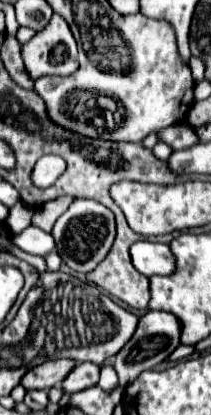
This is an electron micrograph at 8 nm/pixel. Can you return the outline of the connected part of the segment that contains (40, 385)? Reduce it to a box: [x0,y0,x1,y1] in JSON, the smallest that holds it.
[21,360,75,390]

